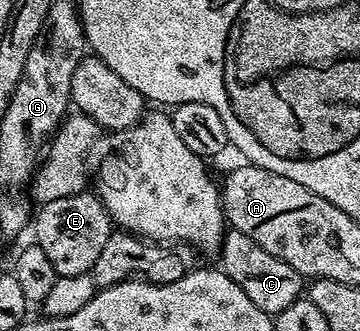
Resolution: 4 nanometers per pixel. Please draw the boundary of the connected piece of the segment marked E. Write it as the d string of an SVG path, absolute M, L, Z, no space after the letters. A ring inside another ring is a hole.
M88 189L43 204L35 212L34 227L35 223L35 246L43 249L46 257L50 257L50 265L54 265L57 276L89 274L114 230L100 196Z

